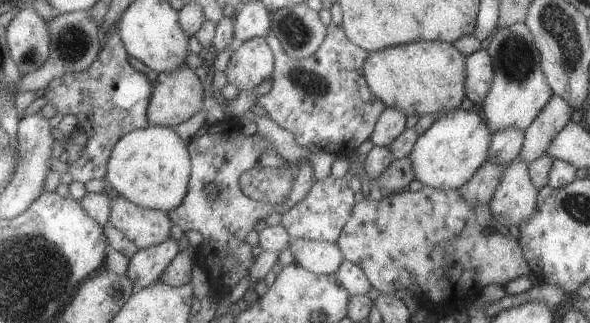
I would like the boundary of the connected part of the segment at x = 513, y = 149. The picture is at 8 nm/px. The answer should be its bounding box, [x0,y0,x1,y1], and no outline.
[487,128,524,164]

